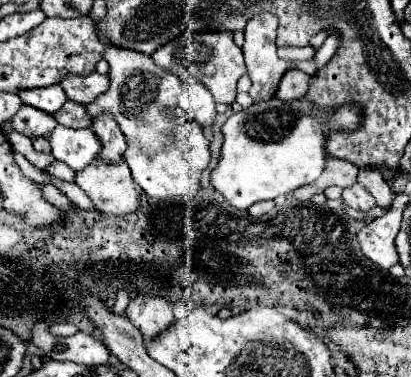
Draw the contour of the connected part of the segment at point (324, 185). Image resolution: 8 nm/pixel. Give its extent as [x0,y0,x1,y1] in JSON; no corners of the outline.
[294,155,358,201]

